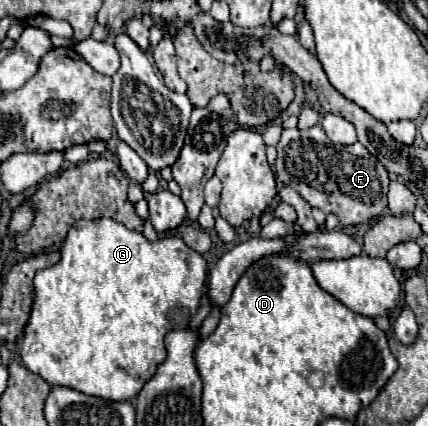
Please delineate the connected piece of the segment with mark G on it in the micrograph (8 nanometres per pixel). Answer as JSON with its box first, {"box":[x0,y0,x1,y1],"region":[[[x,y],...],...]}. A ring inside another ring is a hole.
{"box":[20,218,206,402],"region":[[[100,218],[100,220],[78,220],[74,222],[74,226],[68,232],[68,238],[62,244],[60,250],[62,258],[58,264],[40,270],[34,278],[34,306],[32,306],[32,314],[30,314],[30,322],[26,326],[26,334],[22,338],[20,346],[20,356],[26,364],[28,370],[32,370],[34,374],[42,376],[48,384],[52,386],[70,386],[82,394],[90,394],[90,396],[98,396],[104,400],[112,400],[112,402],[124,402],[124,400],[132,400],[138,396],[138,392],[142,390],[142,386],[146,384],[146,378],[150,378],[150,374],[154,374],[156,366],[160,362],[164,362],[166,358],[166,348],[164,348],[164,336],[172,330],[184,330],[190,324],[190,318],[198,312],[200,308],[200,300],[202,300],[202,292],[204,292],[204,284],[206,284],[206,260],[202,254],[198,254],[196,250],[192,250],[190,246],[184,244],[184,240],[180,236],[168,236],[168,238],[160,238],[156,242],[150,242],[144,238],[144,234],[126,228],[120,222],[114,222],[110,218]]]}

